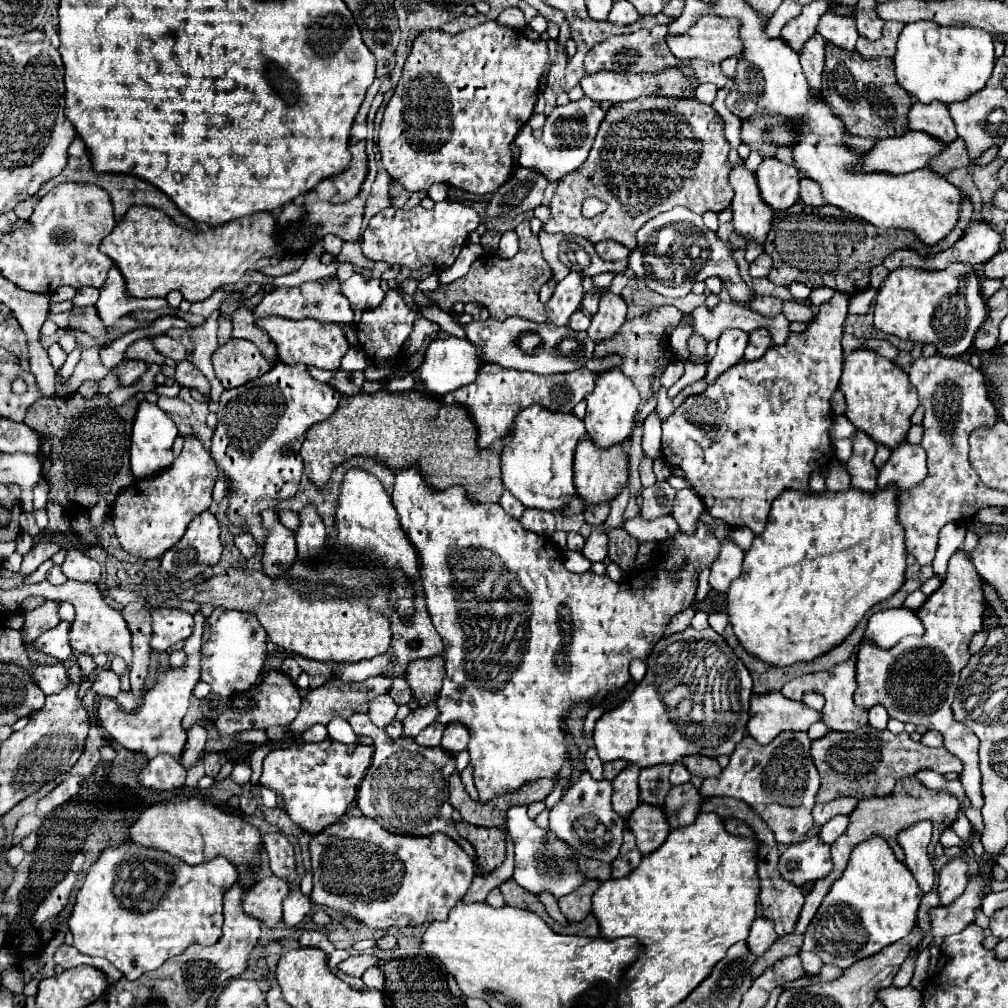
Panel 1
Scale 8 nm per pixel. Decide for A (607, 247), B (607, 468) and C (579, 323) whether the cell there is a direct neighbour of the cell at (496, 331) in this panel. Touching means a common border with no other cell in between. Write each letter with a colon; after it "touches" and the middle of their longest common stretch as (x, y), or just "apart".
A: apart
B: apart
C: touches (576, 329)

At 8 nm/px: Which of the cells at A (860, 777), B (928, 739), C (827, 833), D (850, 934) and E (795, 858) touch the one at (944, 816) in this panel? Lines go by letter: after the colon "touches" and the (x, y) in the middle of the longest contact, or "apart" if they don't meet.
A: touches (891, 792)
B: apart
C: touches (845, 830)
D: touches (845, 868)
E: touches (832, 865)

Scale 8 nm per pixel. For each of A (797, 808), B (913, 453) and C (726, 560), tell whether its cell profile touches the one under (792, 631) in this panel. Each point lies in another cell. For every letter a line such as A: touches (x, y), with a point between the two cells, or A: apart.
A: apart
B: touches (890, 483)
C: touches (739, 574)

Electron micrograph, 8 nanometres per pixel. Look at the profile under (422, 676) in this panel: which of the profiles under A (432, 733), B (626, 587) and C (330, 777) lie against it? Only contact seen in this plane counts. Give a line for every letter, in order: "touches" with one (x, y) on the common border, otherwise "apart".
A: apart
B: touches (444, 673)
C: apart

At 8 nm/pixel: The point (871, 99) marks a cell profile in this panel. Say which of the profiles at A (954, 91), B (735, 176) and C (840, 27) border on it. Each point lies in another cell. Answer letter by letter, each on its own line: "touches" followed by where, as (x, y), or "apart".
A: touches (899, 83)
B: apart
C: touches (839, 46)

